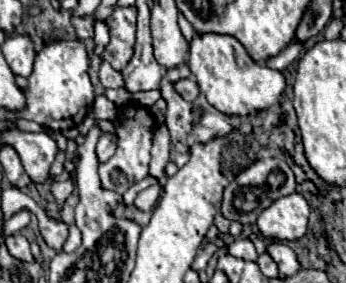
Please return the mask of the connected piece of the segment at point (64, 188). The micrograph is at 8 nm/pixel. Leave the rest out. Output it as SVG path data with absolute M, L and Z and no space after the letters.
M66 180L66 182L52 182L52 196L54 196L54 202L58 204L58 208L64 206L64 202L70 198L72 190L74 190L72 180Z

